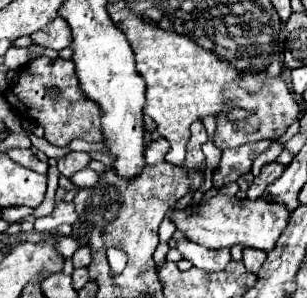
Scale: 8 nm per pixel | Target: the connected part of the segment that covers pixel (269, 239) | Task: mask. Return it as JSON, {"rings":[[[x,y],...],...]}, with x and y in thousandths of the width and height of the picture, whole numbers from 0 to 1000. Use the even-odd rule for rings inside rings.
{"rings":[[[700,654],[668,688],[616,695],[603,708],[564,708],[557,735],[583,775],[609,789],[609,802],[674,829],[674,836],[752,836],[759,822],[850,836],[863,849],[889,842],[909,789],[941,748],[948,708],[915,681],[876,681],[863,668],[772,668],[739,654]]]}

